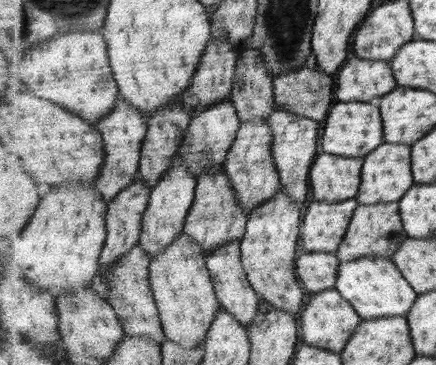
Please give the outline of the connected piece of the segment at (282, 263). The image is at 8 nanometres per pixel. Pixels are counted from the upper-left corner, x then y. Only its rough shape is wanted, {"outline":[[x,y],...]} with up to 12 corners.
{"outline":[[281,185],[249,214],[241,261],[264,307],[301,311],[300,206]]}

